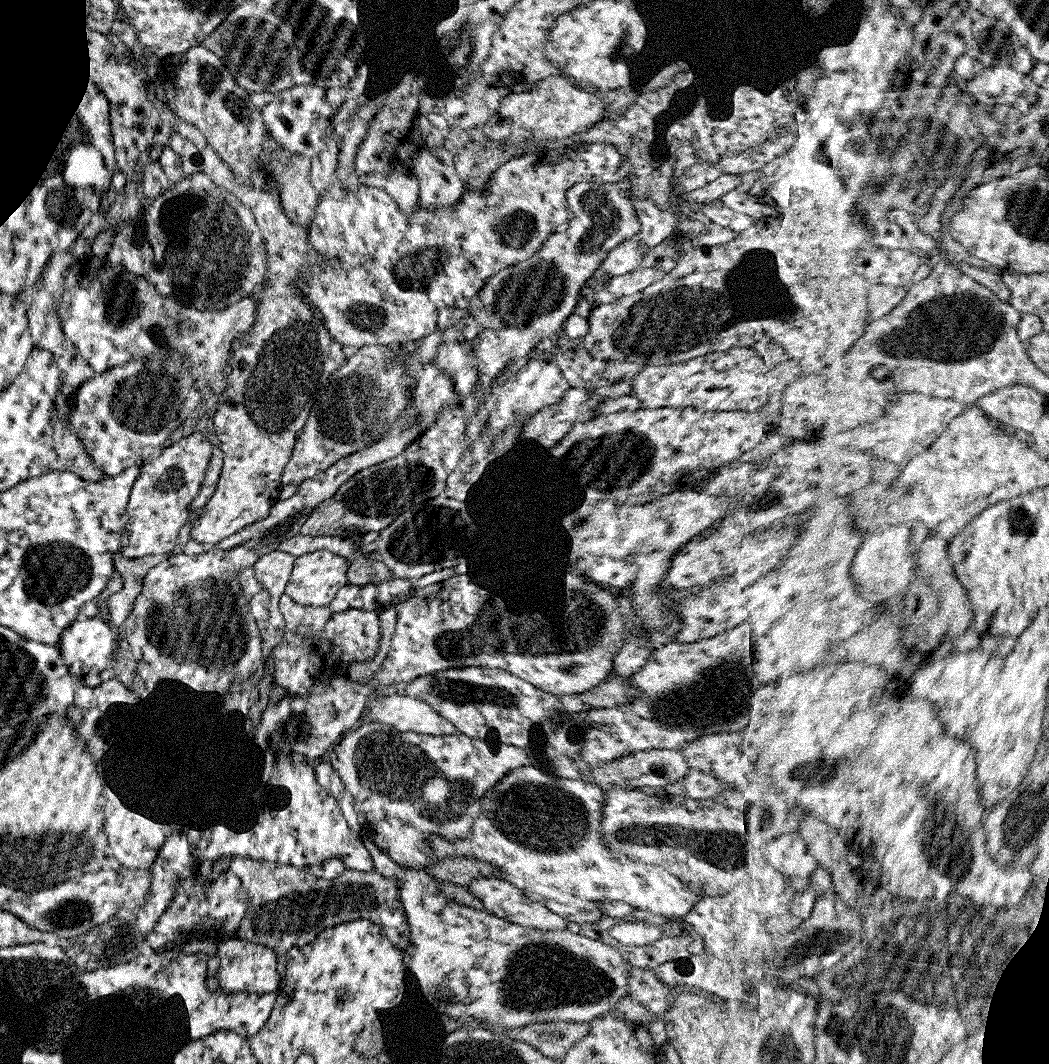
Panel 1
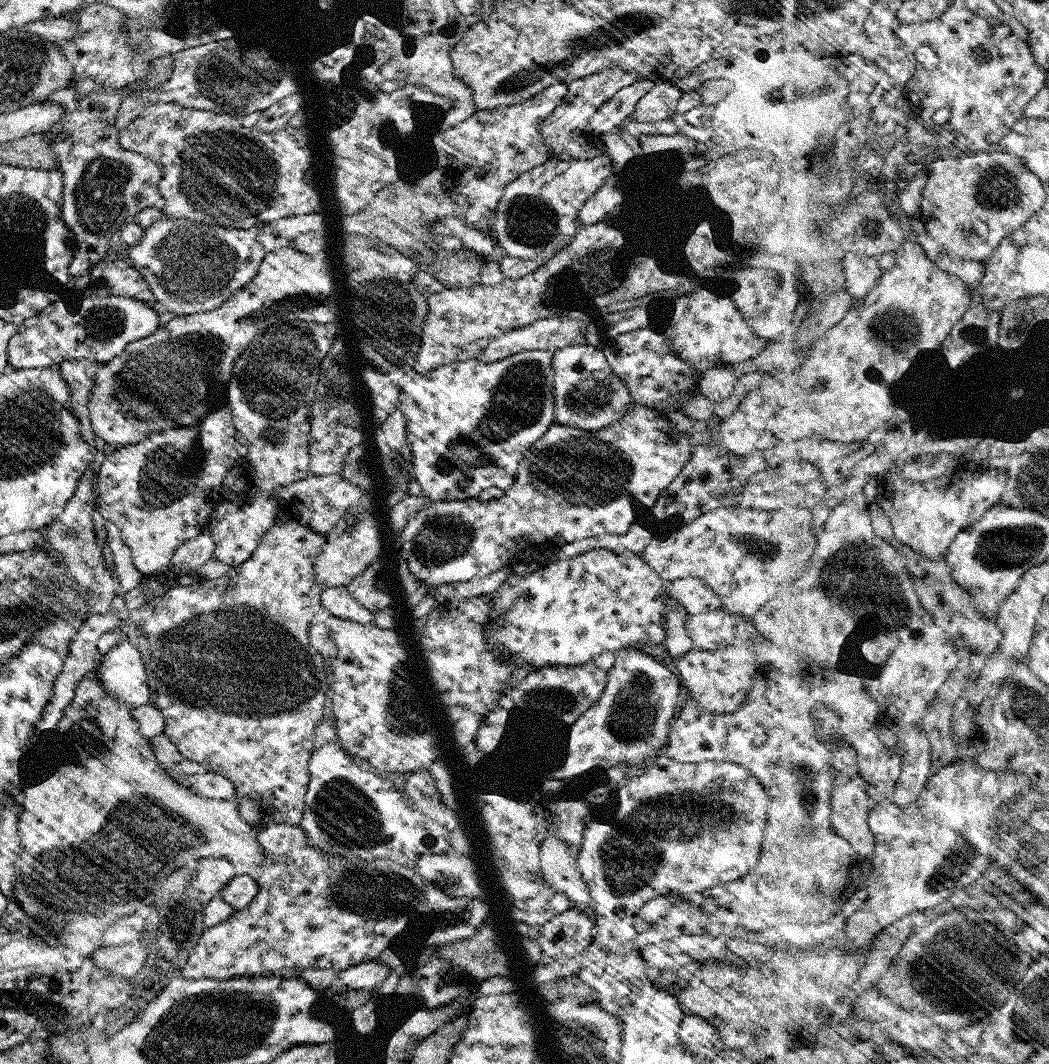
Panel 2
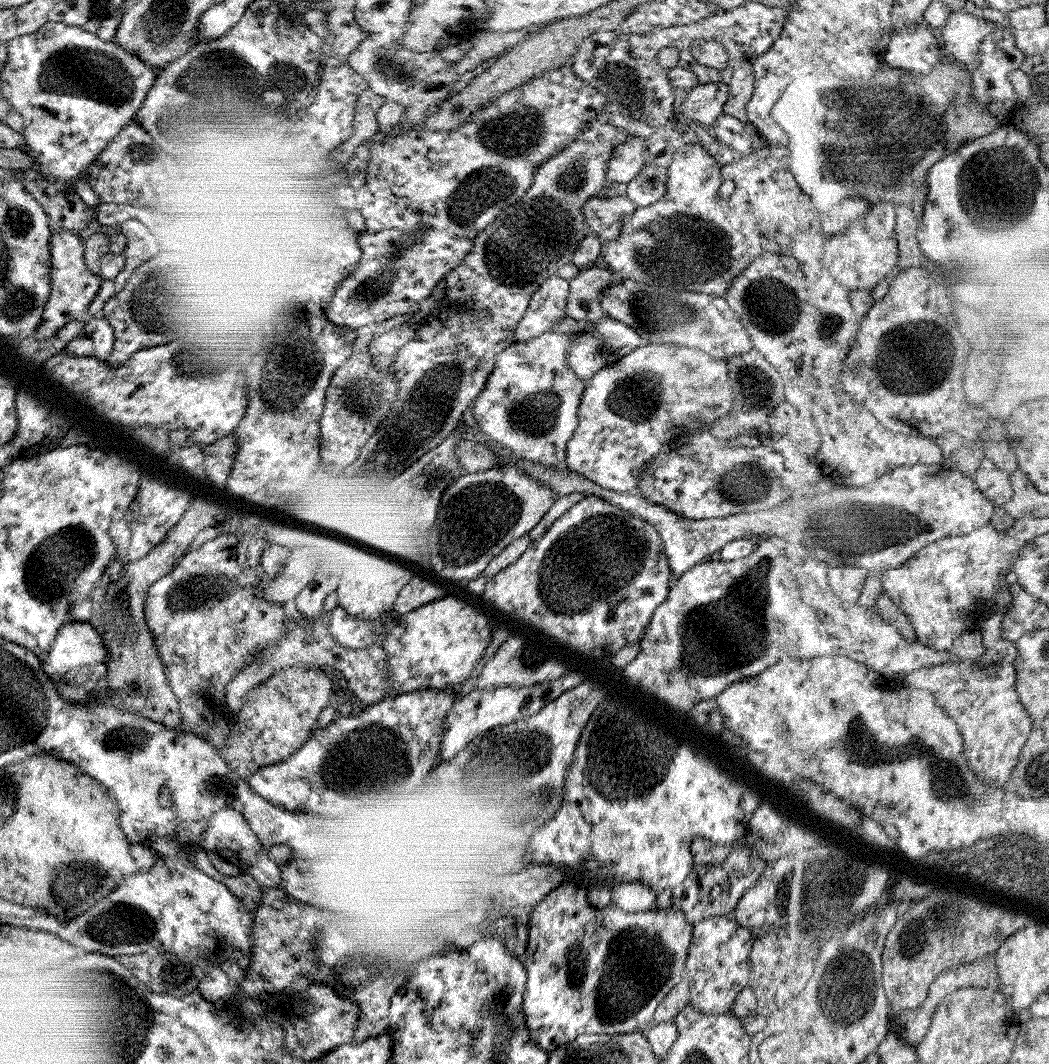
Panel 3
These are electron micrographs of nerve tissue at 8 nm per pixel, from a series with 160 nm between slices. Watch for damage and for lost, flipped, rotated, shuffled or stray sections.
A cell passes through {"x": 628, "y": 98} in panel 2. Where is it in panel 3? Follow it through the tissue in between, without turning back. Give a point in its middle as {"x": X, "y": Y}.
{"x": 628, "y": 160}

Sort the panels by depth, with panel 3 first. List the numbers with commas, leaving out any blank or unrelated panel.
3, 1, 2

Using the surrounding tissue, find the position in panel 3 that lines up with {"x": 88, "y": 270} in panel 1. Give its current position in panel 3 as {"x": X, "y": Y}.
{"x": 49, "y": 356}

